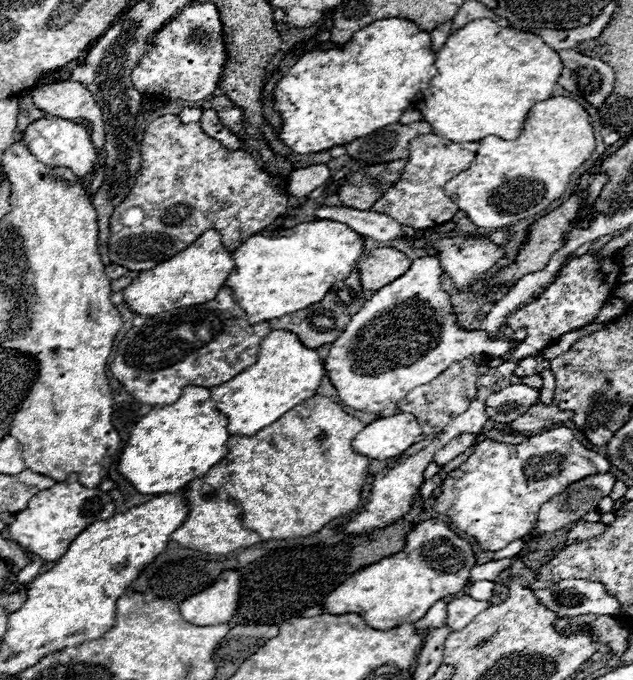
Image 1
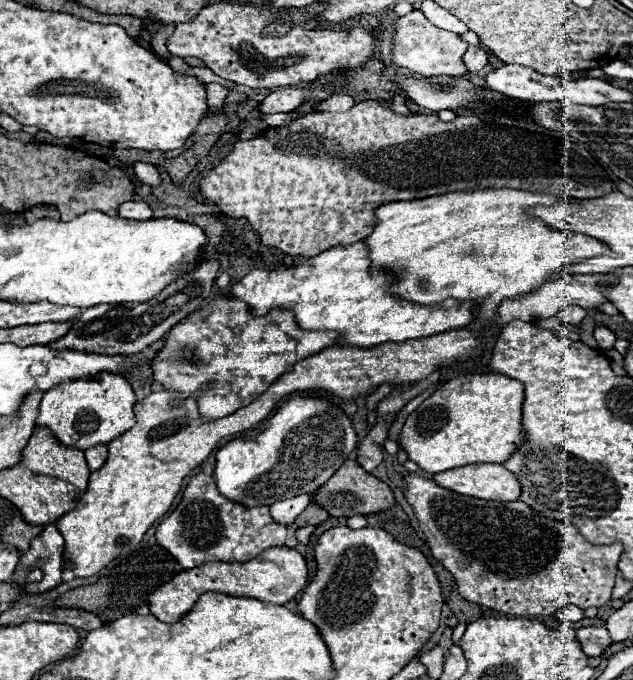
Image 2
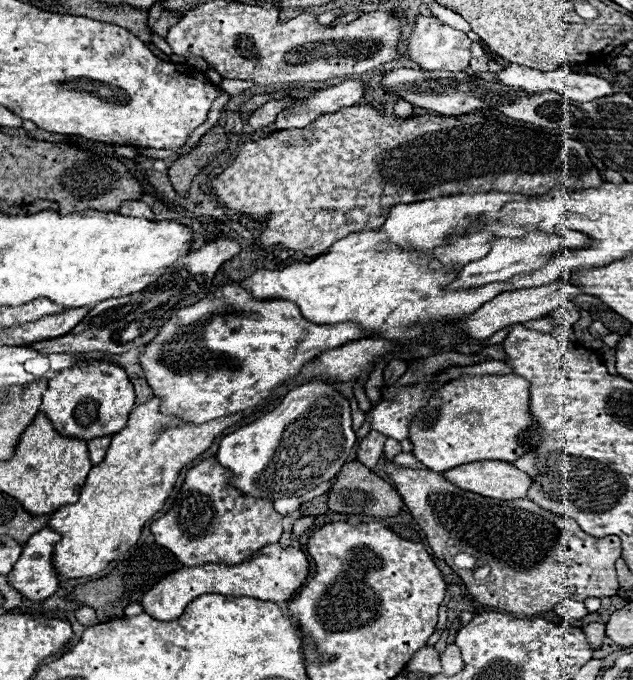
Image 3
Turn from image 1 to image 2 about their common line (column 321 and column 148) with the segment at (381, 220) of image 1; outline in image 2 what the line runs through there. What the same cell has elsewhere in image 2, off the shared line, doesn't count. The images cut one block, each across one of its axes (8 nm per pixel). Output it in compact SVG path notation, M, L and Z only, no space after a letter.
M124 202L118 206L118 216L128 220L150 220L152 210L146 202Z

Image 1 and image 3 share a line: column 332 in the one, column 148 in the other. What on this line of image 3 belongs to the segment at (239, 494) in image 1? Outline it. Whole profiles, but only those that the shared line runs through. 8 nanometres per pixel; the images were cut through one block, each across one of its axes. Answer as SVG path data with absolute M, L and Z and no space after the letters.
M152 398L150 402L138 406L132 410L126 428L122 428L120 432L116 432L112 436L112 444L106 450L106 456L100 464L92 466L80 498L76 504L64 504L60 506L48 522L48 528L58 532L62 536L60 542L54 544L54 554L52 554L52 564L58 576L64 578L82 578L82 576L92 576L98 574L100 570L104 570L112 560L116 560L120 554L124 554L126 550L130 550L138 538L140 538L140 530L142 526L156 514L160 512L160 508L164 506L170 490L174 488L174 482L178 478L178 472L190 464L196 456L200 456L204 450L210 448L212 440L226 430L228 426L244 420L246 416L224 416L218 420L210 420L206 424L186 424L180 418L172 418L172 416L164 416L160 412L160 402L158 398Z

